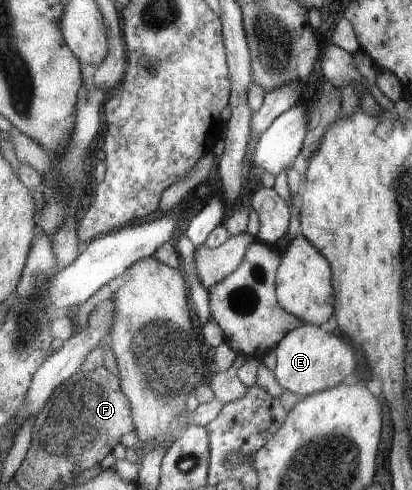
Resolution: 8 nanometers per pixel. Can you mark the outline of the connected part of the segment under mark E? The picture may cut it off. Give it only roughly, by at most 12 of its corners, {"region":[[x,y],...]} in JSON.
{"region":[[311,323],[275,352],[300,399],[339,386],[359,366],[347,338]]}

